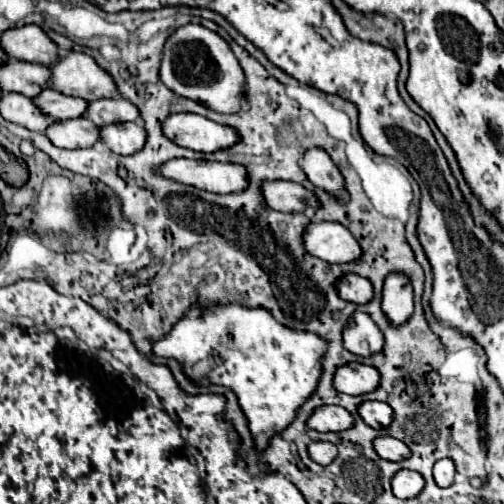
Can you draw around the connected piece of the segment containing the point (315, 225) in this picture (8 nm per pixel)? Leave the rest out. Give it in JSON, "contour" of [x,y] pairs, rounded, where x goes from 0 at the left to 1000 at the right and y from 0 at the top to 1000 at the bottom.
{"contour":[[[617,440],[601,456],[601,488],[605,496],[637,512],[645,520],[677,524],[677,520],[700,520],[716,508],[716,492],[708,476],[692,464],[692,456],[669,440]]]}

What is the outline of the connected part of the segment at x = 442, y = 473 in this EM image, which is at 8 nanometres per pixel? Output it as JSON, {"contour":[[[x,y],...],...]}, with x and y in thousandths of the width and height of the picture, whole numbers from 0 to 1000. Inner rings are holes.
{"contour":[[[879,909],[879,913],[863,917],[859,948],[863,948],[867,964],[875,964],[875,968],[895,964],[899,960],[899,944],[903,944],[903,921],[891,909]]]}

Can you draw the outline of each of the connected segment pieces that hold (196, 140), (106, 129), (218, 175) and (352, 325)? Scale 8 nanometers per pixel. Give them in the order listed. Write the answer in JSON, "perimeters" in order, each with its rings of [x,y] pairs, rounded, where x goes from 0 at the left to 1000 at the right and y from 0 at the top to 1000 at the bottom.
{"perimeters":[[[[351,222],[327,234],[323,266],[351,290],[391,302],[427,302],[470,282],[470,262],[462,254],[379,222]]],[[[268,242],[216,246],[196,254],[200,282],[228,306],[264,306],[288,290],[288,254]]],[[[343,313],[323,321],[312,333],[312,345],[375,365],[411,381],[427,385],[454,385],[474,381],[490,369],[486,333],[474,325],[442,325],[442,321],[411,321],[411,317],[371,317],[371,313]]],[[[704,615],[681,655],[681,687],[708,706],[736,706],[760,690],[760,663],[724,619]]]]}

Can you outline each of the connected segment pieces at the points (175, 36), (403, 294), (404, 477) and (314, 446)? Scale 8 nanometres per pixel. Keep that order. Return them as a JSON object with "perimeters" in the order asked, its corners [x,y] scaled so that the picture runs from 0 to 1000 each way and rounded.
{"perimeters":[[[[395,48],[359,52],[331,75],[323,99],[319,159],[347,187],[387,198],[423,222],[470,226],[478,218],[478,190],[486,183],[486,143],[450,83],[435,67]]],[[[772,544],[760,567],[756,615],[776,647],[796,647],[819,623],[819,571],[804,544]]],[[[788,933],[788,940],[776,948],[776,968],[788,988],[823,988],[839,964],[843,952],[819,933]]],[[[617,877],[609,885],[609,897],[613,897],[617,913],[625,913],[637,925],[657,921],[661,909],[669,905],[669,889],[657,877]]]]}

